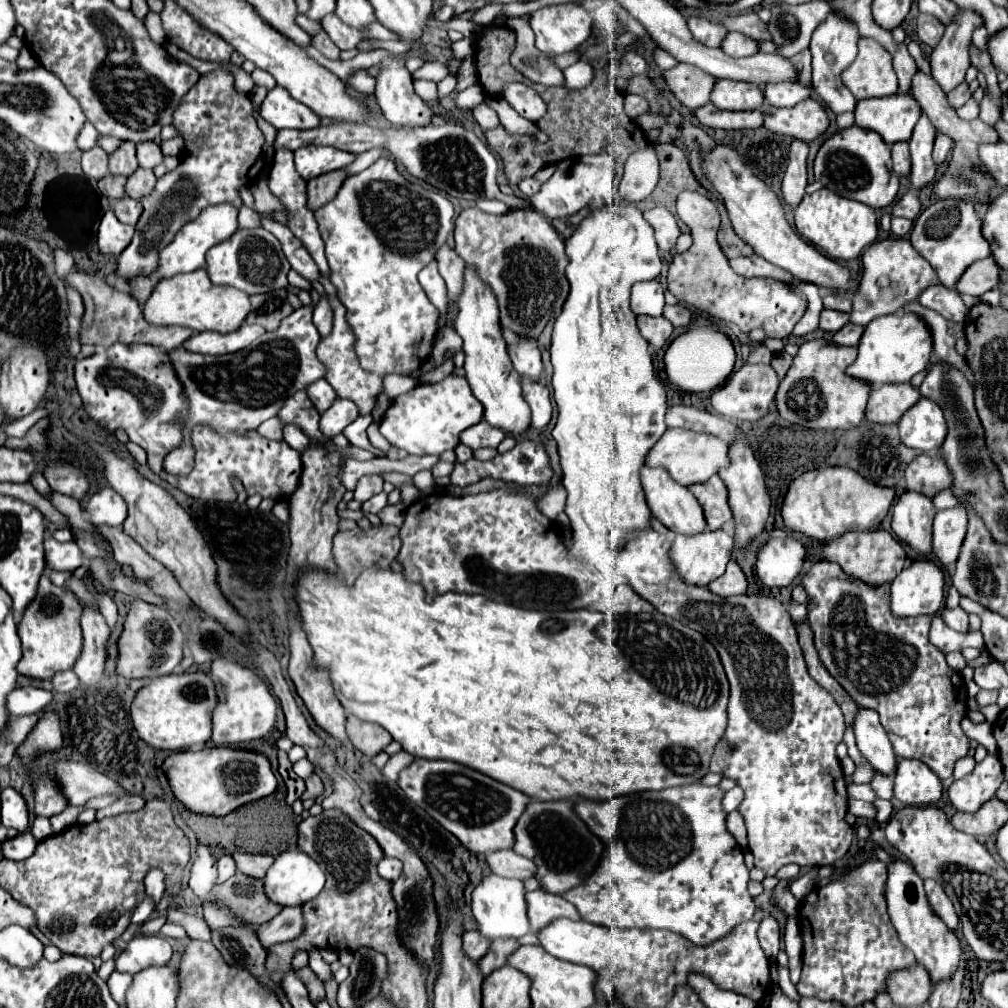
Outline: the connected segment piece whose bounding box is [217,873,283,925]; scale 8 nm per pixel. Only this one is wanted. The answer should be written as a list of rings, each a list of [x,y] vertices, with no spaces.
[[[235,873],[231,879],[219,885],[217,895],[229,903],[229,909],[241,921],[247,921],[251,925],[263,925],[283,909],[265,895],[261,879],[243,873]]]

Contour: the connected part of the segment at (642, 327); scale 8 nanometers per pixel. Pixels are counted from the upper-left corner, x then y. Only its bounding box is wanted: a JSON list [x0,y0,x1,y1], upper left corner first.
[639,315,673,349]

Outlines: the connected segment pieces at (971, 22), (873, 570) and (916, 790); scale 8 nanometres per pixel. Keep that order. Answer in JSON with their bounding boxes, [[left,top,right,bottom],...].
[[931,9,983,93],[823,529,907,585],[893,757,943,805]]

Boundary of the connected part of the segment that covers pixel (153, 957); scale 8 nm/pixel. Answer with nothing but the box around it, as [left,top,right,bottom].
[115,937,171,973]

